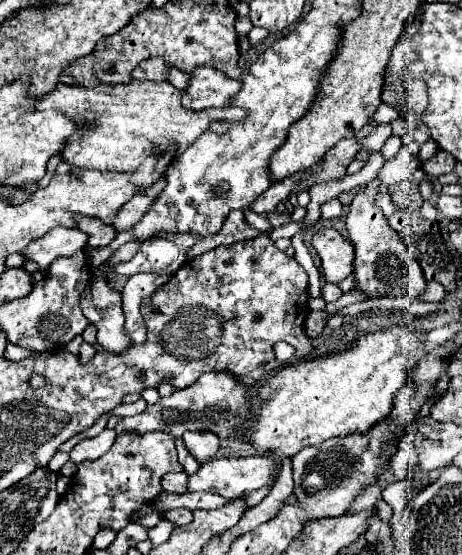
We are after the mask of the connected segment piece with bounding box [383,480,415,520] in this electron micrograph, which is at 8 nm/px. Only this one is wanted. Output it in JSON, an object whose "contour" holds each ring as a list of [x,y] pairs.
{"contour":[[[403,480],[403,482],[395,482],[395,484],[389,484],[385,490],[383,490],[383,500],[393,508],[393,518],[399,520],[401,512],[403,512],[403,504],[415,496],[415,490],[409,490],[409,482]]]}

